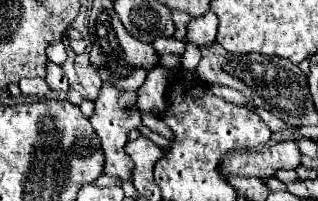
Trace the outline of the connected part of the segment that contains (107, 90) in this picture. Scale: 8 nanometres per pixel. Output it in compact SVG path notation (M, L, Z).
M103 85L99 89L99 95L95 99L95 111L91 115L91 125L95 129L95 133L101 139L101 147L105 153L105 173L119 177L121 181L131 177L131 169L133 169L133 161L129 161L129 157L125 157L125 143L129 137L129 131L137 127L137 123L141 123L141 113L135 107L135 93L127 93L127 91L119 91L111 85Z

